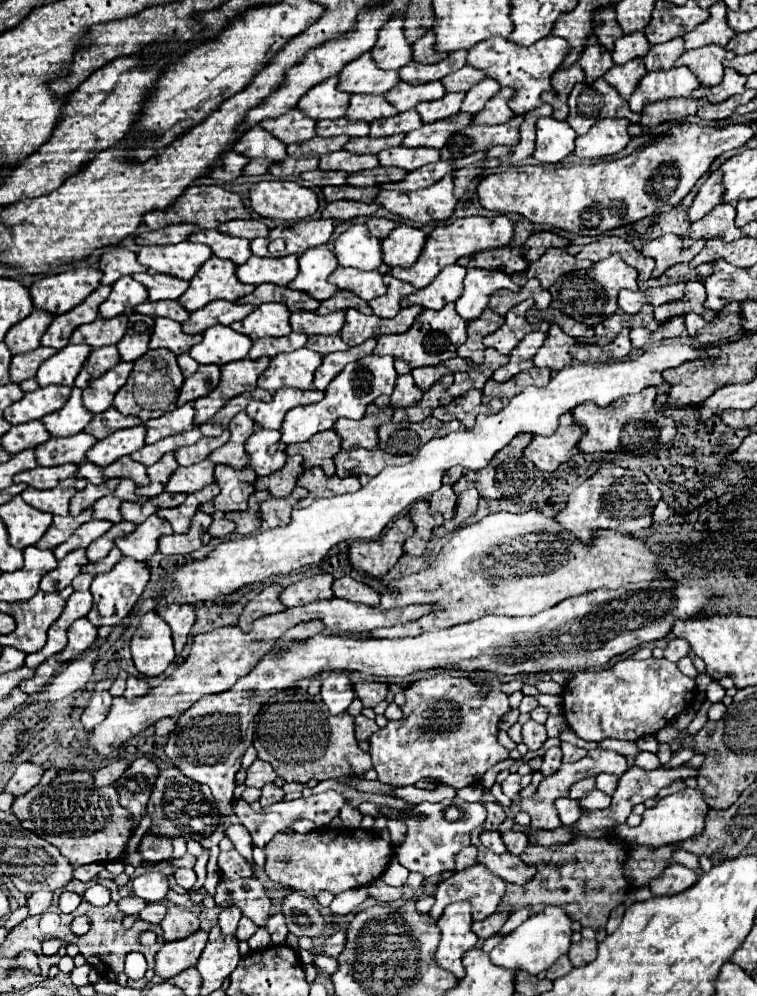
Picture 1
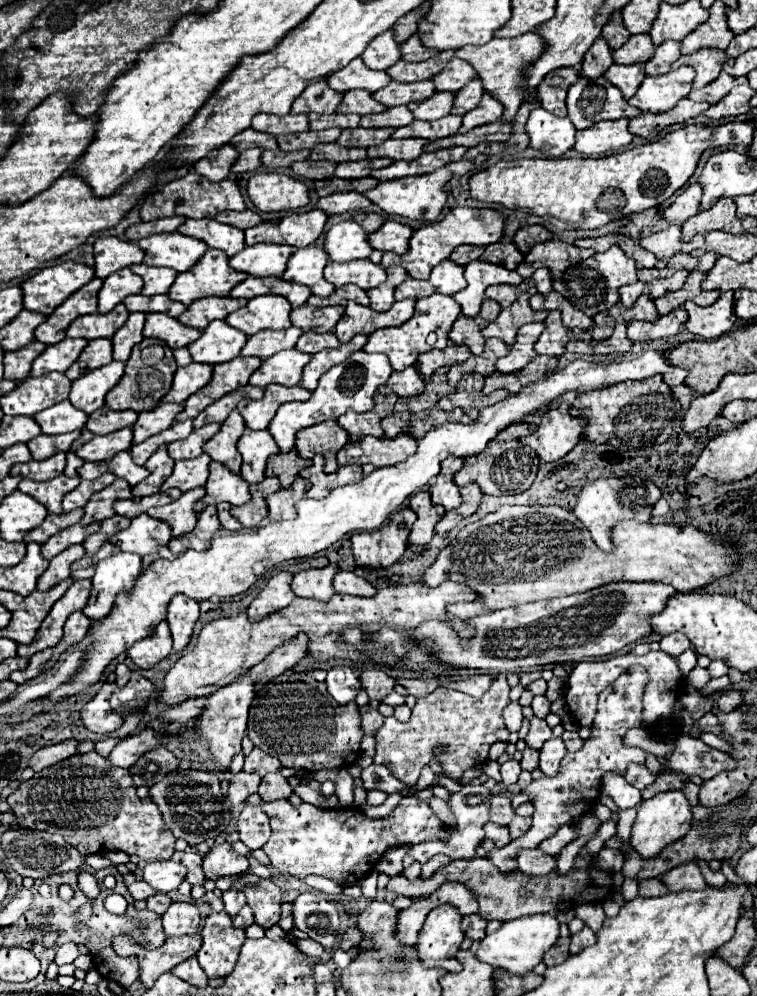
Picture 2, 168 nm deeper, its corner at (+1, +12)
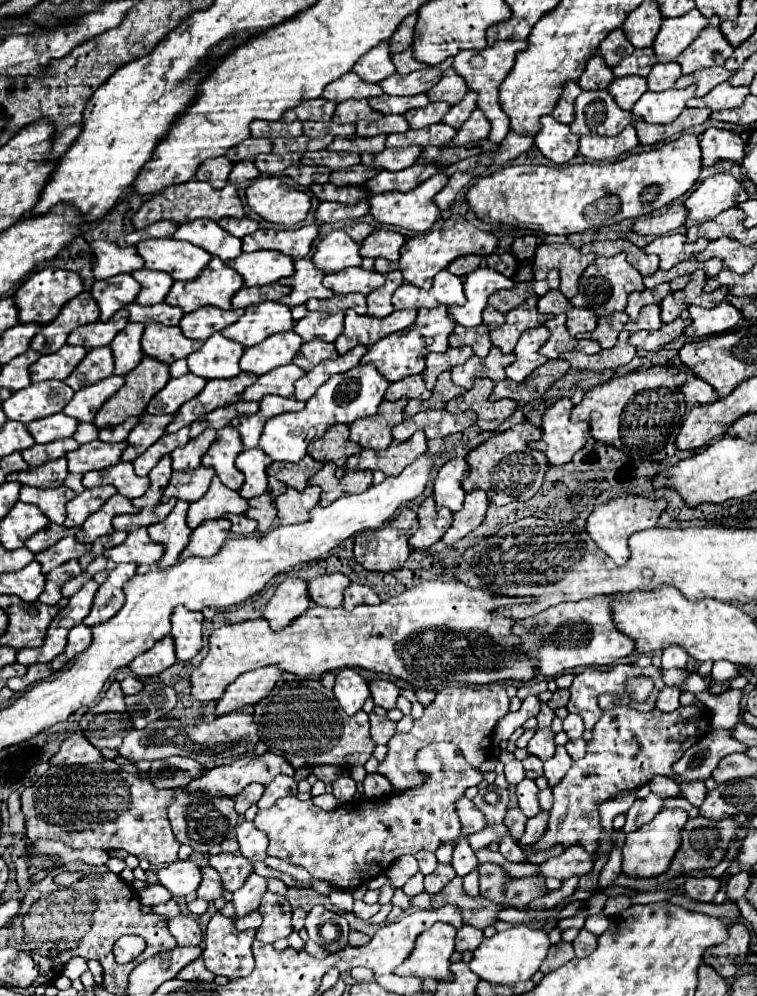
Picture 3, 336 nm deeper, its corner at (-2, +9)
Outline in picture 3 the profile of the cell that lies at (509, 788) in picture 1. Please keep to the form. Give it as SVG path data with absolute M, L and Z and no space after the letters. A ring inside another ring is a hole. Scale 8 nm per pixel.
M511 761L511 763L507 763L505 765L505 777L507 777L507 781L511 783L511 785L517 785L519 781L523 781L525 779L525 771L523 771L523 765L521 765L521 761Z

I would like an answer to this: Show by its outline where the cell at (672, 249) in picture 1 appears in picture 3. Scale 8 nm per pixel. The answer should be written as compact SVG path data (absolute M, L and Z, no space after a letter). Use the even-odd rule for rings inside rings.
M671 233L671 235L663 235L663 237L657 237L653 243L649 243L645 247L647 253L655 253L659 255L661 259L661 269L671 269L673 265L677 265L679 261L687 259L685 253L683 253L683 247L685 247L685 235L681 233Z

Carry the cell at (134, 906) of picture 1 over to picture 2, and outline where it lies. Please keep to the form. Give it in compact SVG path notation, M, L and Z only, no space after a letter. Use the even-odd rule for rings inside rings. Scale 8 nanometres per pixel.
M144 880L130 884L130 886L128 886L128 892L132 894L132 898L134 898L134 900L146 900L148 896L156 894L156 890L154 890L152 886L148 886Z

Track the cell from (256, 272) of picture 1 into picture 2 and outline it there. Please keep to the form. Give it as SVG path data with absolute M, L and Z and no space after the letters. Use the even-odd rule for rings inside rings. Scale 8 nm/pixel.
M288 244L246 246L242 252L230 258L230 266L240 272L252 274L252 276L282 276L292 252L294 248Z

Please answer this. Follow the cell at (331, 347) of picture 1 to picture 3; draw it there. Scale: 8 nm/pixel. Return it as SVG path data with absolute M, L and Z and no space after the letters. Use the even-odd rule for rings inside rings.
M313 339L309 343L303 343L299 349L299 355L295 355L293 363L301 367L303 371L311 371L311 367L319 365L325 359L337 359L337 349L333 343Z

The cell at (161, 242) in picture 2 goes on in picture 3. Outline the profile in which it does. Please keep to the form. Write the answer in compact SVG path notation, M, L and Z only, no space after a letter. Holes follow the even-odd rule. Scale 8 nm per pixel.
M145 239L137 243L137 251L147 269L165 271L175 281L193 281L211 261L201 247L177 239Z

